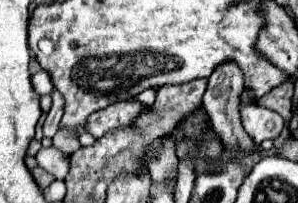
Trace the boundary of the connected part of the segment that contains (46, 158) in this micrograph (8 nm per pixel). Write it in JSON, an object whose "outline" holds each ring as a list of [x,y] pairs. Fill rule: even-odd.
{"outline":[[[48,147],[48,149],[40,149],[38,155],[38,165],[42,169],[46,169],[48,173],[52,173],[56,179],[64,179],[70,167],[70,159],[68,155],[64,155],[62,151],[58,151],[56,147]]]}

